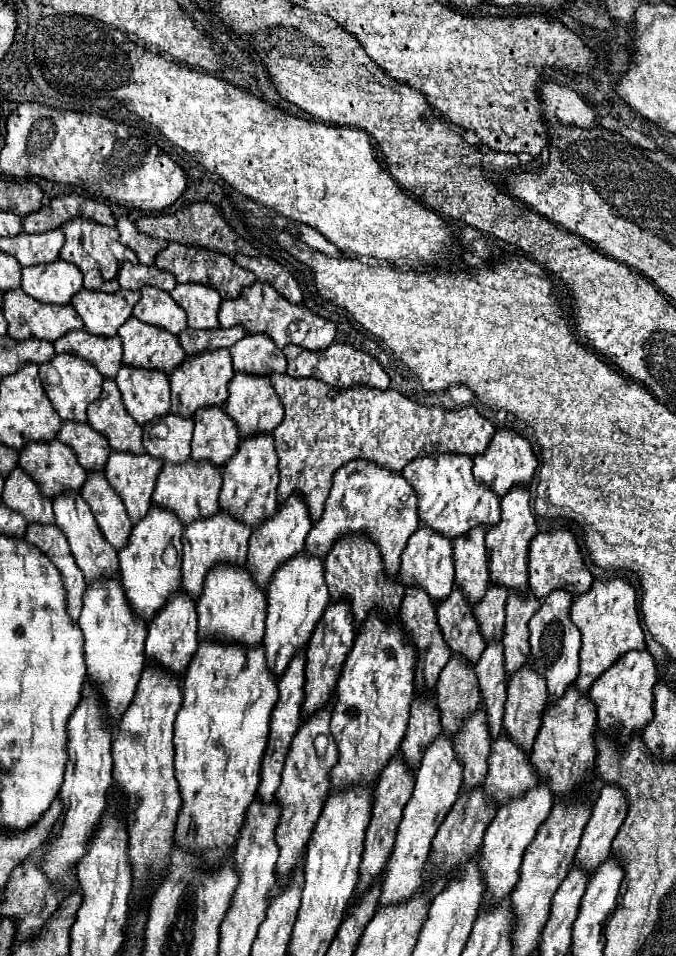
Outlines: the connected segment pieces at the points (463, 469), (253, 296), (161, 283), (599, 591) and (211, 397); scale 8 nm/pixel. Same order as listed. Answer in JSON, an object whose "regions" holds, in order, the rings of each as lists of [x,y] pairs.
{"regions":[[[[431,453],[431,455],[415,457],[403,469],[403,477],[413,485],[413,489],[417,491],[417,497],[419,497],[419,519],[423,523],[427,523],[429,527],[433,527],[435,531],[439,531],[439,533],[443,533],[451,539],[467,533],[471,527],[481,525],[481,523],[483,525],[495,525],[501,517],[499,495],[489,485],[475,481],[471,467],[473,467],[473,459],[469,455],[463,455],[463,453]]],[[[255,281],[253,285],[245,287],[237,299],[225,299],[219,307],[219,323],[221,327],[233,327],[243,325],[249,333],[267,333],[279,349],[293,343],[311,351],[325,349],[335,339],[335,323],[329,319],[319,317],[311,309],[307,309],[303,303],[295,305],[287,301],[273,285],[267,285],[263,281]]],[[[125,261],[121,265],[121,271],[119,271],[119,285],[123,289],[131,289],[131,291],[137,291],[141,289],[143,285],[153,285],[153,287],[159,287],[163,291],[171,291],[175,287],[175,277],[173,273],[169,271],[163,271],[155,265],[133,265],[129,261]]],[[[615,577],[605,581],[593,581],[591,589],[577,595],[571,605],[571,619],[581,631],[583,647],[579,651],[579,677],[577,687],[587,693],[591,683],[615,663],[623,653],[631,649],[645,649],[643,629],[637,617],[637,589],[627,577]]],[[[211,349],[197,355],[187,355],[183,365],[179,365],[169,381],[171,381],[171,411],[181,417],[193,417],[199,407],[223,405],[227,399],[227,383],[233,377],[233,365],[229,349]]]]}

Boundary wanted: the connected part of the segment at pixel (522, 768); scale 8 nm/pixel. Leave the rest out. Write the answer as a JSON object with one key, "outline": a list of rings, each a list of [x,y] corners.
{"outline":[[[505,731],[493,739],[491,761],[487,763],[487,797],[495,799],[499,805],[503,805],[507,797],[515,797],[515,793],[523,793],[523,789],[529,789],[539,781],[537,769],[531,763],[531,755],[515,745],[515,741]]]}

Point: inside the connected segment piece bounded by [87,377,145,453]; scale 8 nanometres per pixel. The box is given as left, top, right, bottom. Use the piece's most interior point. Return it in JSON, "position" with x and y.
{"position":[108,414]}

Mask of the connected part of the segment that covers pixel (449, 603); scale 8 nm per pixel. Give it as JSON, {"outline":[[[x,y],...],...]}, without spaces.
{"outline":[[[455,585],[443,601],[439,601],[437,623],[451,651],[459,651],[467,659],[471,659],[471,663],[479,661],[487,643],[483,641],[471,603],[467,601],[459,585]]]}

